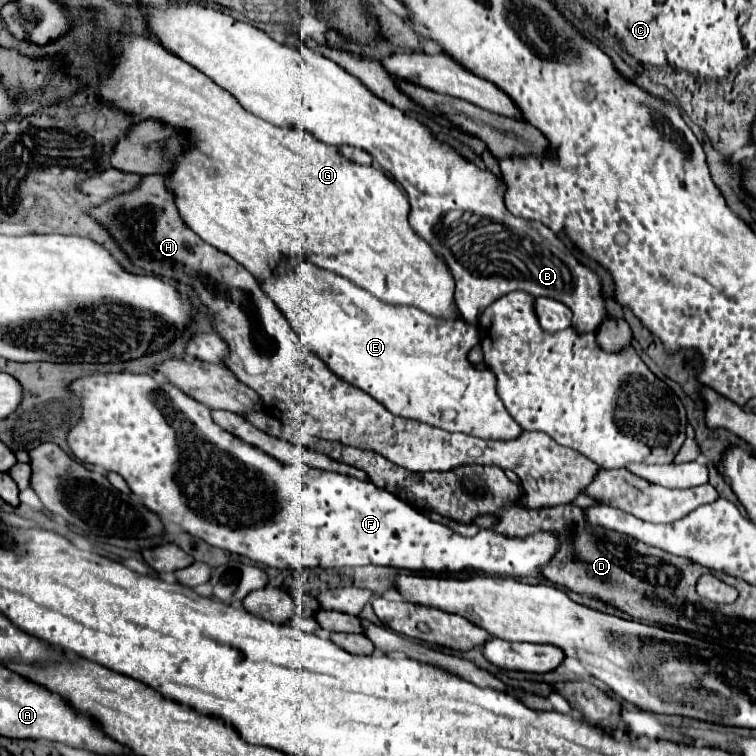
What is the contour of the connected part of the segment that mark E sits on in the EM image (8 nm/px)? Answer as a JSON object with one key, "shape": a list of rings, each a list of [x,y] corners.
{"shape":[[[299,261],[291,271],[279,271],[277,275],[257,283],[297,333],[301,355],[303,351],[315,353],[331,369],[331,373],[371,395],[393,415],[417,419],[431,427],[459,431],[479,439],[507,441],[521,433],[521,427],[507,413],[495,393],[495,375],[487,369],[477,371],[467,361],[467,353],[479,343],[479,331],[473,325],[457,319],[455,323],[453,319],[439,319],[411,305],[383,303],[345,277],[315,267],[309,261]]]}

